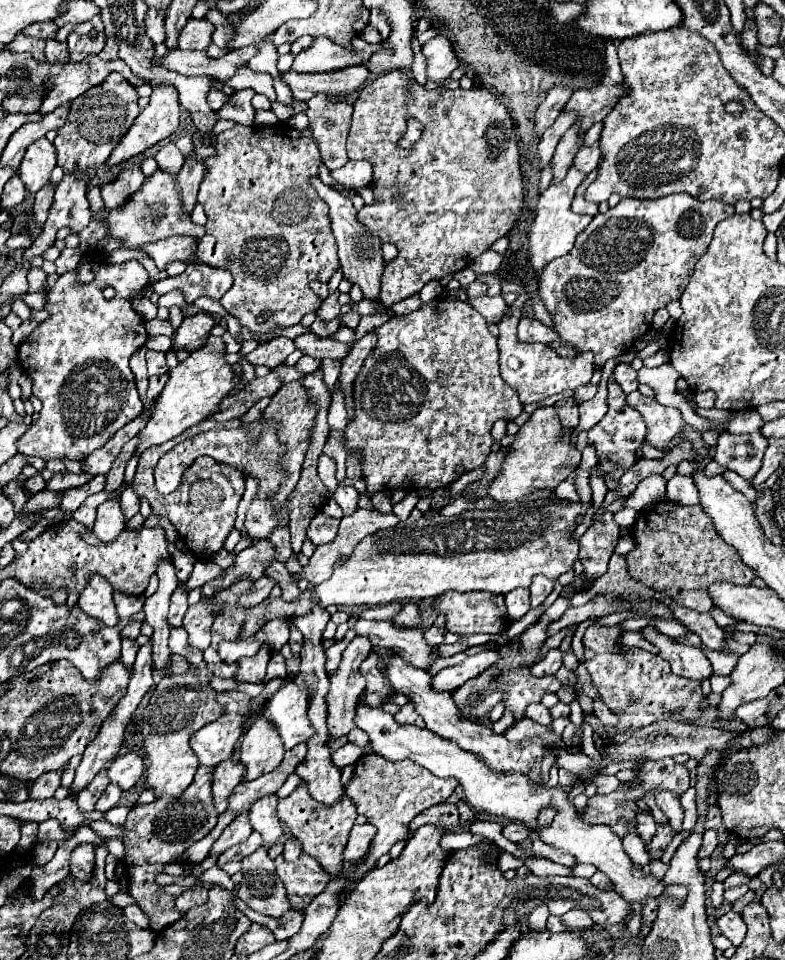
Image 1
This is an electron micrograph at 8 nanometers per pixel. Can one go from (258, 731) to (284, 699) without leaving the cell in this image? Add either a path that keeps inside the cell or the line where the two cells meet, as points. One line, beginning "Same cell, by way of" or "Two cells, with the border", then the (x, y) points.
Two cells, with the border (256, 715), (262, 721), (267, 721), (272, 725), (272, 729), (275, 729), (276, 733), (280, 736), (280, 741), (283, 741), (286, 751)

